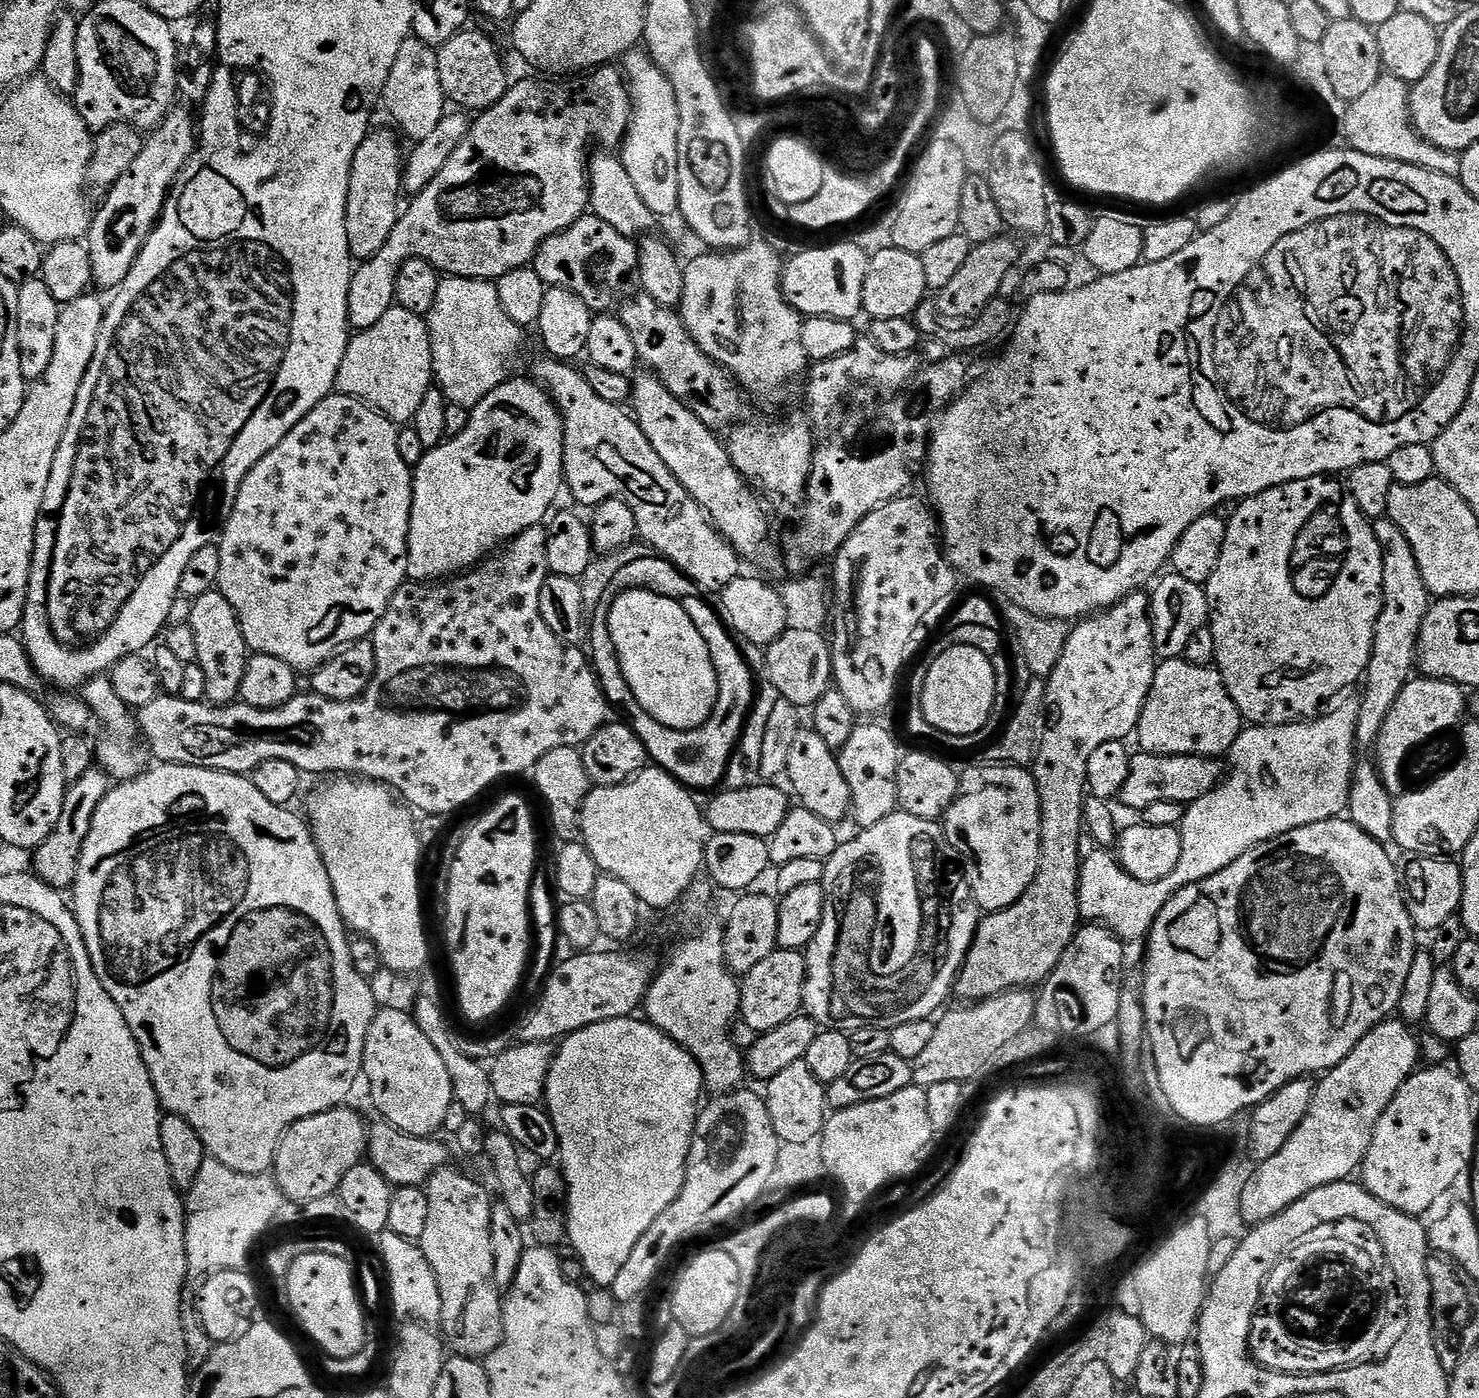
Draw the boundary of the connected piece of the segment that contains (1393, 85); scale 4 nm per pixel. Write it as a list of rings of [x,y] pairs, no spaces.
[[[1381,74],[1378,82],[1362,94],[1362,98],[1348,105],[1346,120],[1342,125],[1343,143],[1353,152],[1370,154],[1374,158],[1386,158],[1406,162],[1438,174],[1456,176],[1460,170],[1460,157],[1455,152],[1447,152],[1434,146],[1429,140],[1420,137],[1420,133],[1410,123],[1410,86],[1397,76]]]

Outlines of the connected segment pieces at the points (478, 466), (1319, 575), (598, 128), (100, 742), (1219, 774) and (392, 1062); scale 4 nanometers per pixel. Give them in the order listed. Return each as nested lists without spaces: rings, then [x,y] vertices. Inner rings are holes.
[[[509,378],[509,379],[507,379],[507,380],[505,380],[505,381],[504,381],[504,384],[503,384],[503,385],[502,385],[502,386],[498,386],[498,387],[497,387],[497,388],[496,388],[496,389],[495,389],[495,390],[494,390],[494,391],[493,391],[493,392],[491,392],[491,393],[490,393],[490,394],[486,394],[486,398],[482,398],[482,402],[478,402],[478,403],[477,403],[477,404],[476,404],[476,406],[475,406],[475,408],[473,408],[473,409],[471,409],[471,411],[469,411],[469,414],[468,414],[468,425],[467,425],[467,426],[466,426],[466,430],[462,430],[462,434],[458,434],[458,435],[457,435],[457,436],[454,436],[454,437],[451,437],[451,438],[448,438],[448,439],[445,439],[445,440],[444,440],[444,442],[443,442],[443,443],[441,443],[441,444],[439,444],[439,445],[437,445],[437,447],[436,447],[436,448],[434,448],[434,449],[430,449],[430,450],[428,450],[428,451],[425,451],[425,453],[424,453],[424,457],[423,457],[423,458],[421,458],[421,462],[420,462],[420,464],[418,464],[418,465],[417,465],[417,466],[416,466],[416,467],[415,467],[415,468],[414,468],[414,479],[413,479],[413,481],[412,481],[412,517],[411,517],[411,518],[410,518],[410,530],[409,530],[409,531],[408,531],[408,580],[409,580],[409,581],[412,581],[412,582],[440,582],[440,581],[443,581],[443,580],[444,580],[444,579],[445,579],[445,578],[451,578],[451,577],[453,577],[453,576],[455,576],[455,575],[457,575],[457,574],[460,574],[460,573],[463,573],[463,572],[464,572],[464,571],[465,571],[465,570],[471,570],[471,569],[473,569],[473,568],[475,568],[475,567],[476,567],[476,565],[477,565],[477,564],[479,564],[479,563],[480,563],[480,561],[481,561],[481,560],[483,560],[483,559],[485,559],[485,557],[487,557],[487,556],[488,556],[488,555],[489,555],[489,554],[492,554],[492,553],[495,553],[495,552],[496,552],[496,551],[497,551],[497,549],[499,549],[499,548],[500,548],[500,547],[501,547],[501,545],[503,545],[503,544],[504,544],[504,543],[505,543],[505,542],[507,542],[507,541],[510,541],[510,540],[512,540],[512,539],[514,539],[514,538],[515,538],[515,536],[517,536],[517,535],[518,535],[518,534],[522,534],[522,533],[523,533],[523,532],[525,532],[525,531],[526,531],[526,530],[530,530],[530,529],[531,529],[531,528],[534,528],[534,527],[537,527],[537,526],[540,526],[540,525],[543,525],[543,524],[544,524],[544,523],[545,523],[545,521],[547,521],[547,520],[548,520],[548,519],[549,519],[549,516],[550,516],[550,513],[551,513],[551,512],[552,512],[552,511],[553,511],[553,508],[552,508],[552,503],[554,503],[554,502],[555,502],[555,500],[556,500],[556,495],[558,495],[558,494],[559,494],[559,492],[560,492],[560,488],[561,488],[561,492],[562,492],[562,485],[563,485],[563,484],[564,484],[564,483],[565,483],[565,478],[564,478],[564,419],[562,419],[562,417],[560,417],[560,410],[559,410],[559,408],[557,408],[557,406],[556,406],[556,401],[555,401],[555,400],[553,400],[553,399],[552,399],[552,397],[551,397],[551,396],[549,396],[549,395],[548,395],[548,393],[547,393],[547,391],[545,391],[545,389],[544,389],[544,388],[543,388],[543,387],[541,387],[541,385],[540,385],[540,384],[539,384],[539,383],[537,383],[537,381],[536,381],[536,380],[535,380],[535,379],[532,379],[532,378],[527,378],[527,379],[528,379],[528,380],[515,380],[515,378]]]
[[[1331,475],[1315,476],[1302,478],[1298,482],[1286,482],[1282,486],[1274,486],[1262,494],[1241,500],[1238,512],[1227,522],[1226,542],[1222,542],[1222,558],[1218,558],[1218,567],[1214,569],[1214,574],[1210,574],[1206,585],[1208,624],[1214,634],[1216,651],[1214,667],[1224,680],[1226,690],[1238,706],[1241,717],[1249,725],[1290,724],[1311,720],[1323,713],[1340,696],[1339,692],[1347,693],[1346,690],[1351,684],[1359,685],[1368,670],[1376,623],[1384,605],[1382,550],[1378,546],[1378,538],[1372,529],[1373,521],[1364,516],[1362,510],[1358,510],[1358,502],[1354,502],[1347,487],[1336,480],[1339,479]]]
[[[601,66],[587,74],[576,74],[571,78],[536,79],[540,80],[520,80],[517,84],[515,81],[509,87],[508,93],[497,104],[483,109],[477,115],[480,117],[477,120],[475,117],[471,121],[462,146],[458,146],[458,150],[454,150],[454,154],[450,154],[450,162],[446,162],[446,166],[442,166],[442,174],[438,174],[438,178],[434,178],[434,182],[425,186],[417,196],[411,197],[410,203],[412,205],[409,208],[407,205],[401,211],[386,246],[382,246],[382,250],[378,250],[378,254],[374,254],[374,258],[363,261],[353,271],[350,294],[348,295],[348,322],[353,329],[359,330],[374,326],[374,322],[379,322],[382,314],[386,314],[386,310],[394,307],[396,279],[406,262],[410,262],[414,258],[422,258],[426,262],[430,262],[442,274],[448,276],[465,276],[471,280],[495,281],[502,274],[510,274],[510,270],[529,267],[535,261],[536,251],[543,240],[566,230],[579,216],[585,215],[589,211],[588,157],[590,147],[588,148],[588,139],[591,136],[597,136],[604,143],[601,145],[612,146],[608,144],[616,144],[616,146],[620,146],[624,143],[624,135],[628,132],[628,127],[632,125],[632,97],[626,83],[625,73],[616,66]]]
[[[103,675],[88,680],[80,689],[80,697],[91,710],[98,728],[100,724],[101,731],[94,740],[94,760],[98,767],[116,782],[132,780],[145,771],[150,764],[150,753],[140,735],[137,719],[115,693],[111,677]]]
[[[1137,751],[1130,762],[1130,774],[1118,800],[1136,810],[1154,806],[1154,802],[1178,802],[1187,806],[1202,798],[1202,794],[1210,794],[1225,775],[1221,761],[1211,756],[1159,756]]]
[[[381,1007],[370,1022],[370,1030],[366,1034],[364,1043],[362,1072],[366,1080],[368,1076],[368,1084],[372,1087],[372,1104],[384,1115],[381,1117],[387,1123],[393,1124],[398,1130],[411,1136],[432,1138],[443,1129],[446,1122],[446,1110],[450,1110],[454,1102],[449,1071],[433,1043],[418,1028],[418,1022],[415,1021],[413,1013],[408,1010],[403,1012],[402,1009],[396,1007]]]

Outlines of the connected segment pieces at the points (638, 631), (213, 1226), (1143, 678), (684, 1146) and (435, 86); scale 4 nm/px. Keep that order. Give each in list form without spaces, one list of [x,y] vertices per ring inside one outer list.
[[[631,588],[616,597],[608,615],[610,638],[614,638],[614,650],[618,650],[618,658],[622,662],[622,674],[630,686],[630,690],[638,706],[650,714],[662,726],[689,732],[705,724],[718,702],[718,678],[712,661],[712,649],[706,646],[702,634],[698,634],[698,626],[690,622],[690,614],[686,614],[683,603],[651,592],[645,588]]]
[[[206,1158],[194,1186],[186,1192],[186,1266],[192,1282],[203,1282],[218,1271],[245,1267],[256,1239],[280,1212],[280,1188],[271,1175],[238,1174],[222,1162]]]
[[[1147,591],[1131,592],[1125,600],[1112,608],[1083,617],[1069,631],[1062,658],[1058,658],[1058,666],[1054,666],[1054,670],[1046,678],[1046,723],[1040,734],[1040,749],[1036,751],[1036,758],[1030,765],[1040,799],[1040,869],[1026,894],[1022,894],[1016,904],[1002,909],[1001,912],[987,913],[981,919],[960,968],[960,975],[956,977],[954,992],[957,997],[965,996],[965,1001],[975,1002],[997,996],[1009,988],[1039,985],[1048,979],[1064,957],[1064,951],[1075,938],[1081,923],[1078,910],[1078,882],[1082,859],[1080,835],[1083,837],[1086,832],[1084,802],[1088,792],[1088,763],[1098,746],[1106,746],[1106,742],[1111,740],[1127,741],[1135,733],[1157,667],[1152,641],[1150,596]]]
[[[635,1015],[610,1018],[606,1022],[594,1022],[582,1030],[571,1032],[569,1036],[563,1037],[552,1057],[542,1099],[560,1143],[558,1164],[563,1171],[564,1181],[568,1187],[568,1234],[566,1240],[569,1245],[572,1243],[572,1248],[576,1251],[576,1256],[580,1259],[585,1274],[594,1283],[604,1284],[604,1286],[611,1286],[614,1278],[618,1278],[622,1266],[626,1266],[626,1258],[630,1258],[630,1250],[634,1250],[634,1246],[638,1246],[638,1238],[642,1238],[642,1234],[646,1234],[646,1230],[650,1230],[650,1226],[654,1226],[654,1222],[658,1222],[658,1214],[665,1212],[678,1198],[686,1178],[688,1155],[692,1145],[692,1135],[696,1129],[696,1118],[702,1107],[700,1092],[705,1091],[704,1075],[700,1069],[700,1063],[678,1042],[674,1042],[662,1030],[649,1024],[647,1019],[636,1019]]]
[[[415,36],[404,40],[381,96],[383,107],[404,130],[403,135],[417,142],[431,135],[446,115],[448,99],[438,73],[437,51]]]

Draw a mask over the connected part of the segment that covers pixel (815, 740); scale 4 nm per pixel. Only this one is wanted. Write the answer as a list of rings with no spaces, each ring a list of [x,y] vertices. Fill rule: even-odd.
[[[811,726],[801,727],[800,733],[798,734],[798,738],[794,738],[794,746],[790,749],[790,762],[788,763],[788,770],[786,773],[786,780],[789,780],[792,783],[791,791],[794,793],[796,791],[796,796],[798,799],[799,807],[805,808],[806,810],[810,810],[814,814],[818,814],[818,818],[822,818],[823,820],[828,820],[832,823],[833,826],[839,825],[839,820],[849,819],[851,810],[852,810],[852,798],[850,792],[850,786],[847,785],[846,779],[843,778],[842,770],[840,769],[839,762],[837,760],[837,753],[830,746],[826,746],[826,742],[822,740],[822,735],[815,732],[815,730]]]

